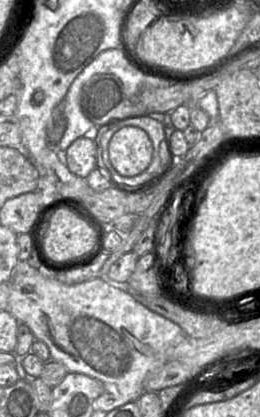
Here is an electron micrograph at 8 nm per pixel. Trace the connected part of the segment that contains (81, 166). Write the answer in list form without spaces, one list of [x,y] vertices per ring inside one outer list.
[[[90,135],[80,137],[69,146],[62,157],[74,175],[86,179],[97,167],[97,143]]]

